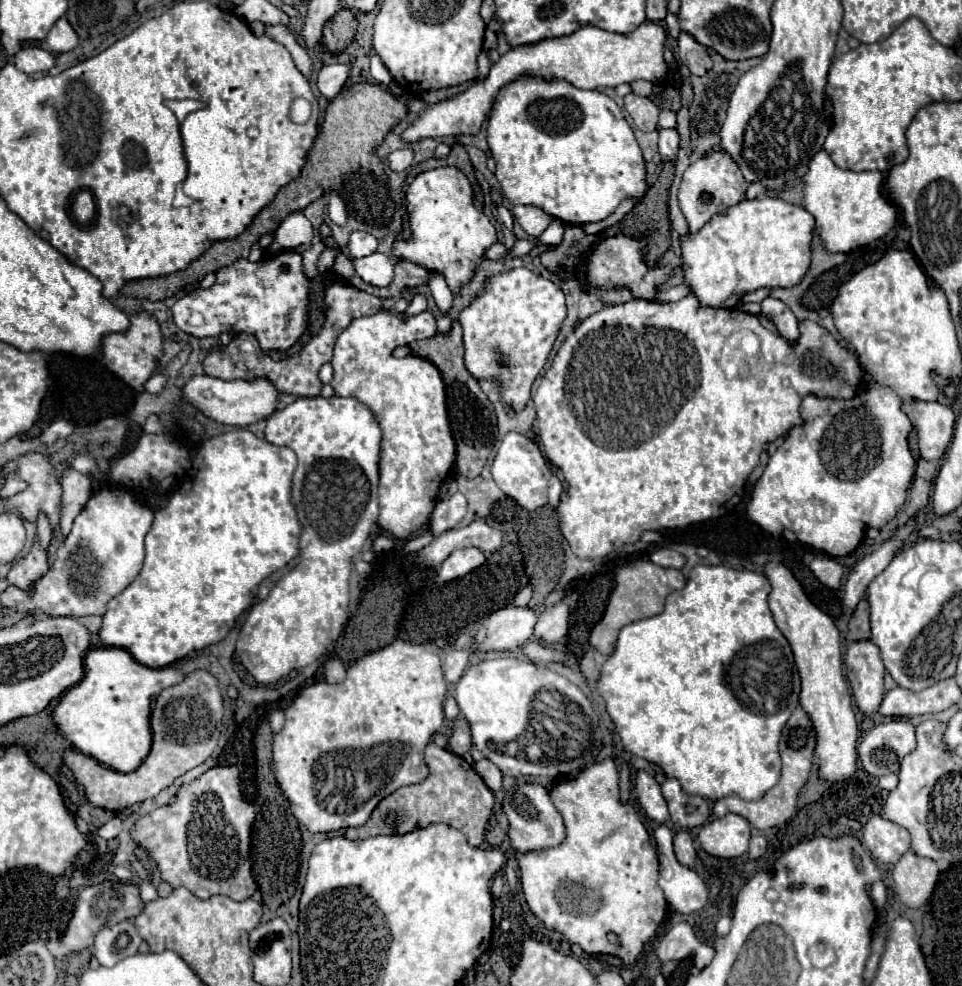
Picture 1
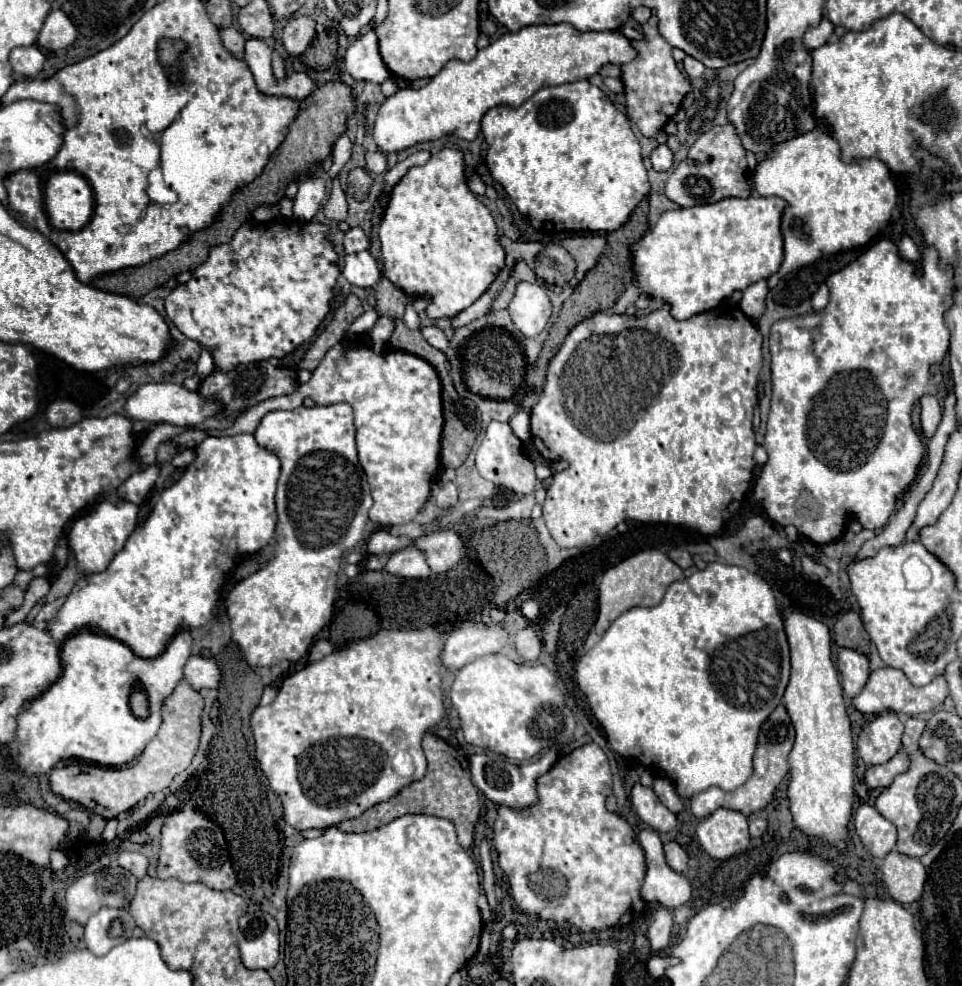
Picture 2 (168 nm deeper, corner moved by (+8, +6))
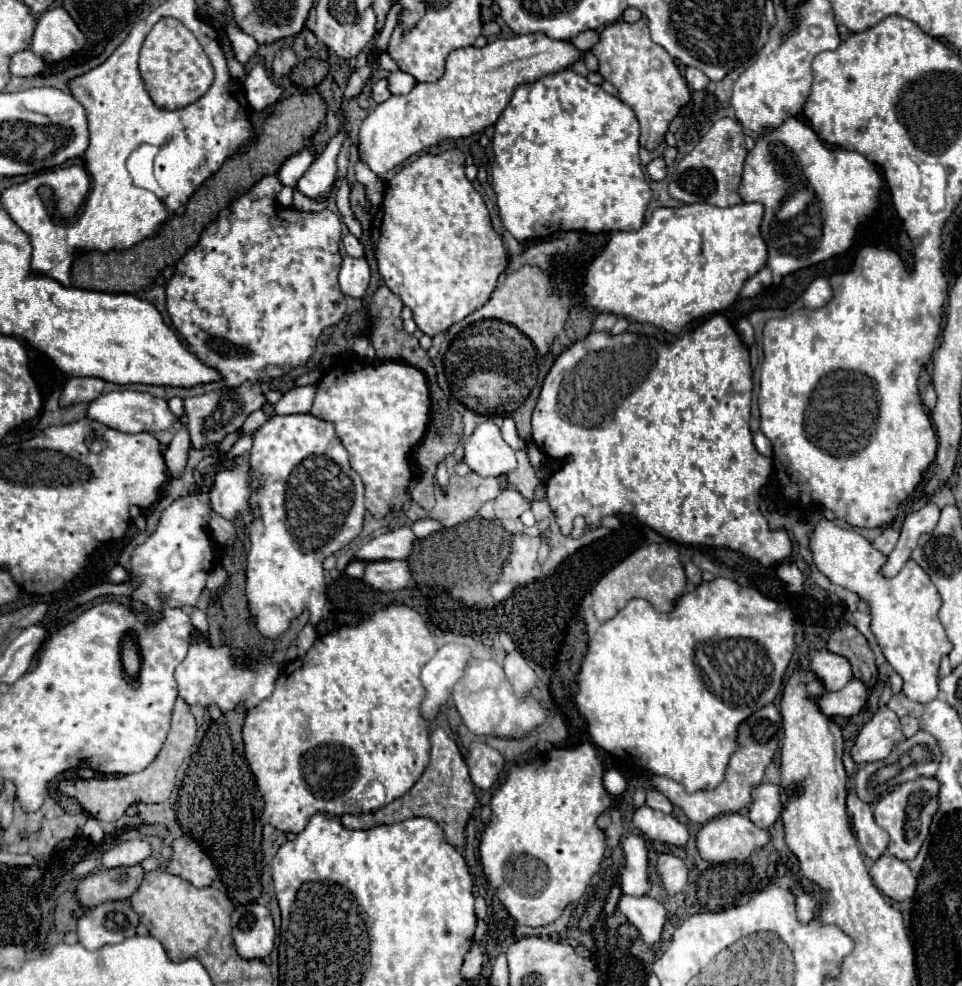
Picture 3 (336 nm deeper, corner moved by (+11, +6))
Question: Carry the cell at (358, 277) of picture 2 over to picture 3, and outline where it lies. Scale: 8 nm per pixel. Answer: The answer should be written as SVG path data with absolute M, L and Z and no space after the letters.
M346 256L340 268L340 288L350 298L362 298L370 282L370 268L364 258Z

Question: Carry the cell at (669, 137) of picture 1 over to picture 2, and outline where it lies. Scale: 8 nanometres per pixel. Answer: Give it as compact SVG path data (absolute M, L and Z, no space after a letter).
M659 144L653 152L651 152L651 164L655 170L669 170L673 166L673 152L669 150L667 144Z

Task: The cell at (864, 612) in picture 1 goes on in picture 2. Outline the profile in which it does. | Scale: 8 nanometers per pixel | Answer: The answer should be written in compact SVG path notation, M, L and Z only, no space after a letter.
M845 612L833 626L833 636L837 646L853 648L861 654L869 654L869 640L857 612Z

